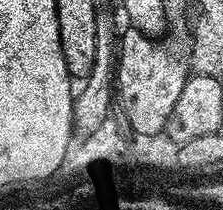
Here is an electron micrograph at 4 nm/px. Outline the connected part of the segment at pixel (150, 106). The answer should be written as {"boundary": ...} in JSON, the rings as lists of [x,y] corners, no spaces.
{"boundary":[[[127,28],[127,33],[121,34],[116,45],[116,101],[122,104],[130,125],[139,133],[142,139],[154,139],[166,128],[166,121],[172,115],[172,107],[176,107],[176,99],[180,99],[180,91],[184,91],[184,83],[191,76],[190,55],[187,46],[180,42],[162,41],[144,35],[139,29]]]}

